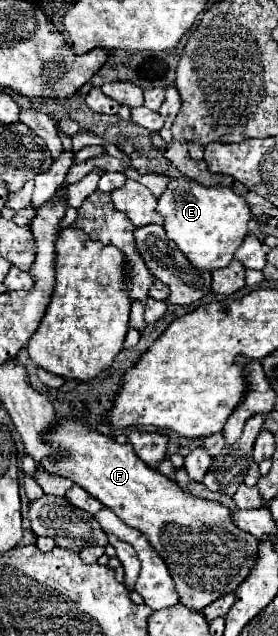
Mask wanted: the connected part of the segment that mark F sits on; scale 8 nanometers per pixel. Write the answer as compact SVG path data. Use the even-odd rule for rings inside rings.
M72 419L58 421L44 439L56 449L66 449L70 457L58 463L54 463L54 459L44 459L42 465L50 473L72 479L104 507L110 507L126 525L142 531L168 565L180 601L186 607L204 609L218 597L234 593L252 571L260 541L234 525L232 511L220 501L202 499L180 489L178 483L148 467L134 453L130 443L122 445L112 441L112 437Z

